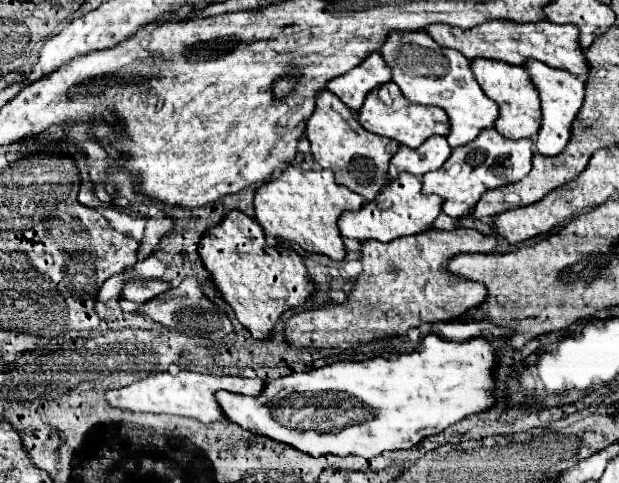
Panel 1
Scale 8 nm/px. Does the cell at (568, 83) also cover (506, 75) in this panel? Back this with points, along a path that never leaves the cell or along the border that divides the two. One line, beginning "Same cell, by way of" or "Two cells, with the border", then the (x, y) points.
Two cells, with the border (524, 65), (539, 95), (541, 127), (538, 133)

